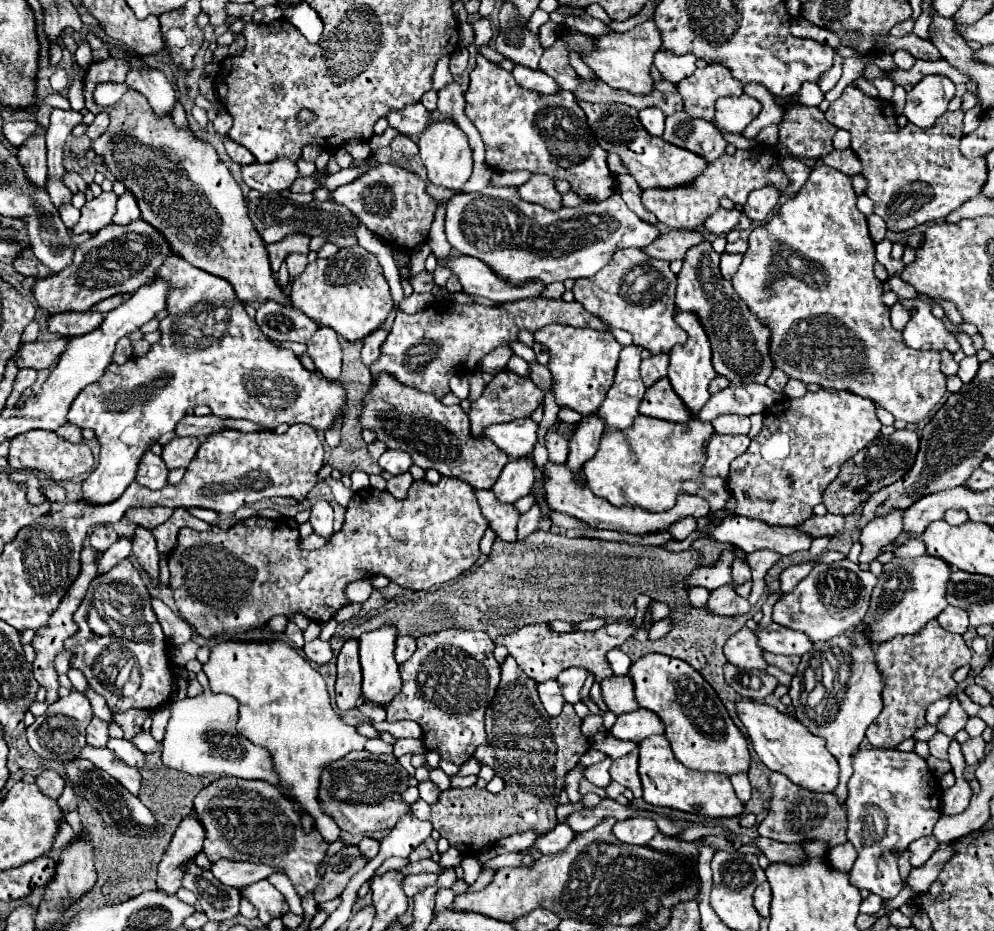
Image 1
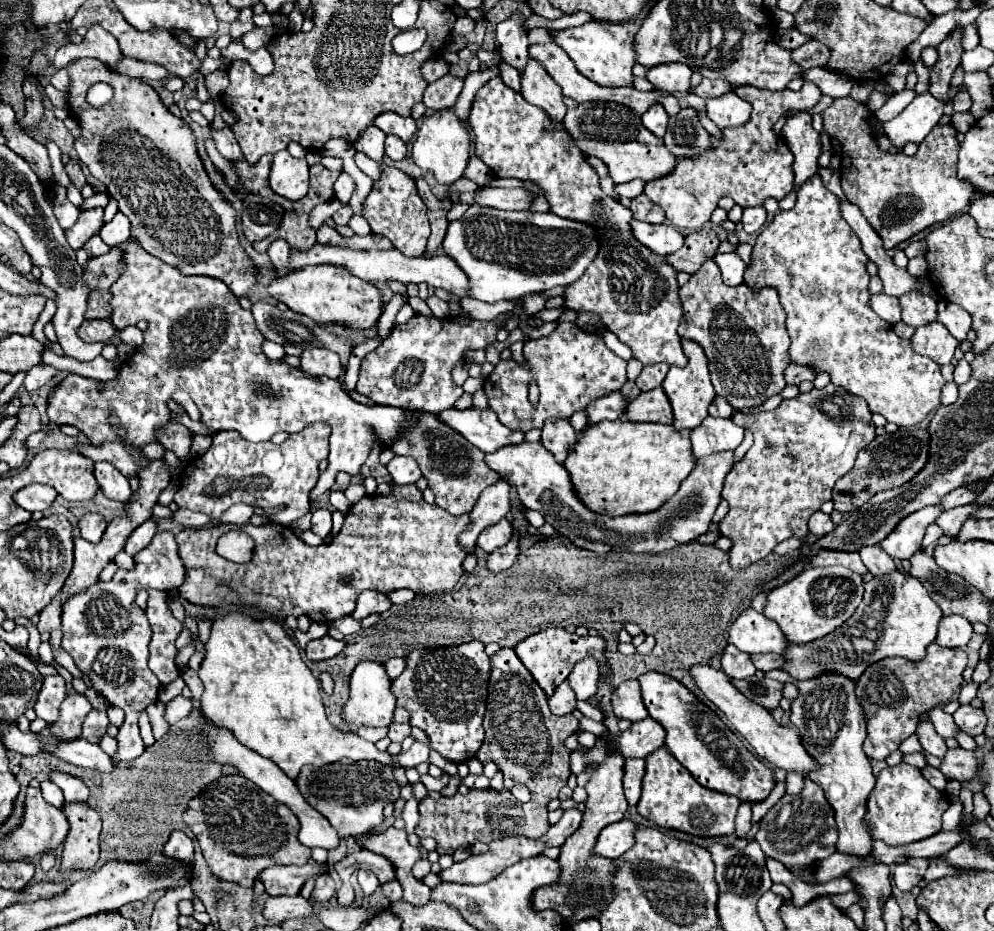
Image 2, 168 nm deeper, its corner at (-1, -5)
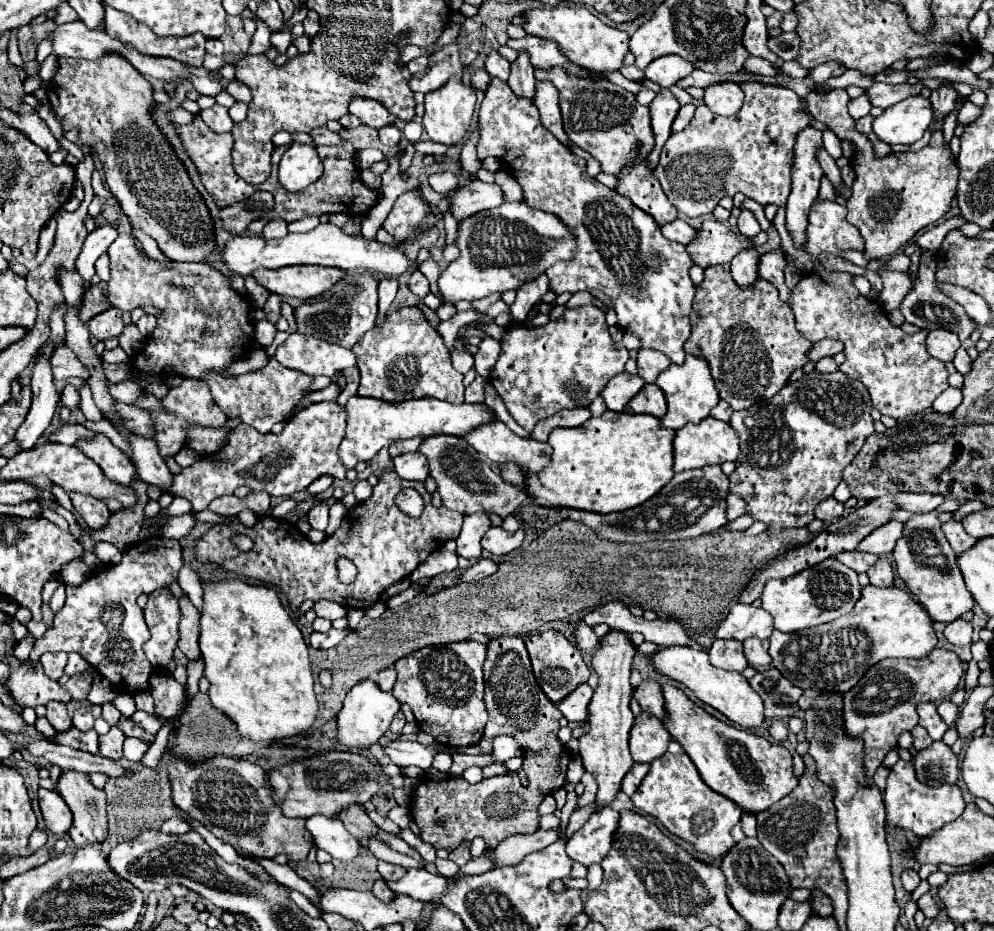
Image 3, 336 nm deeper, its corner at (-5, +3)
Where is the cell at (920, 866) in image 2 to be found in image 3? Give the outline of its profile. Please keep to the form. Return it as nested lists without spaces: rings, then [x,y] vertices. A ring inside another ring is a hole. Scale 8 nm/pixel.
[[[907,869],[907,871],[903,873],[901,881],[903,881],[903,887],[905,887],[905,891],[909,891],[909,893],[913,893],[913,891],[917,889],[917,885],[921,883],[921,879],[919,879],[917,871],[913,871],[913,869]]]

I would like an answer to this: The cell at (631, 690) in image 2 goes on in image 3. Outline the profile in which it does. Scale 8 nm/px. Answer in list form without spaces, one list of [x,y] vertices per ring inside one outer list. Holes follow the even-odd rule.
[[[645,681],[645,683],[641,683],[641,685],[635,689],[633,697],[639,701],[639,705],[641,705],[641,709],[643,709],[645,713],[651,713],[651,715],[655,715],[655,717],[661,719],[661,721],[665,719],[665,715],[667,715],[667,711],[665,711],[665,699],[663,699],[661,687],[659,687],[655,681]]]

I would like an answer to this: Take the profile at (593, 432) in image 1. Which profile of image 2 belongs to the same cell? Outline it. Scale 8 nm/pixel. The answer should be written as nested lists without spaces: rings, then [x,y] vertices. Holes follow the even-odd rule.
[[[613,391],[609,397],[601,397],[601,399],[593,401],[593,405],[589,405],[589,409],[585,409],[587,425],[597,425],[605,419],[621,417],[623,415],[621,405],[625,405],[625,401],[621,401],[621,397],[617,397],[617,391]]]

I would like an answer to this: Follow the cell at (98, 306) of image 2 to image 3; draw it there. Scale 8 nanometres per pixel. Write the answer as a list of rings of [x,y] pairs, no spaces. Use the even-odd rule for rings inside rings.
[[[101,281],[97,285],[91,285],[89,293],[85,293],[85,299],[83,299],[83,307],[81,307],[81,321],[87,323],[89,319],[93,319],[95,315],[107,311],[111,305],[109,305],[109,299],[107,299],[107,283]]]

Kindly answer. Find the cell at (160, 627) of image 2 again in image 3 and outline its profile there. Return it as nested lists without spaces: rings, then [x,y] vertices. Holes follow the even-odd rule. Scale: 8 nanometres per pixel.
[[[157,589],[149,593],[149,601],[143,613],[151,633],[149,641],[143,645],[143,651],[153,667],[165,669],[173,659],[173,651],[179,639],[177,621],[181,611],[177,609],[177,597],[173,597],[167,589]]]

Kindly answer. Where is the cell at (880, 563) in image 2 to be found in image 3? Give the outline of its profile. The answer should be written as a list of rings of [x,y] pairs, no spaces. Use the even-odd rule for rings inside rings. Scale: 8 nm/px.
[[[881,557],[877,561],[877,565],[873,565],[867,571],[867,577],[869,577],[869,583],[875,585],[875,587],[889,587],[889,585],[893,585],[893,569],[891,569],[891,563],[887,561],[887,557]]]

